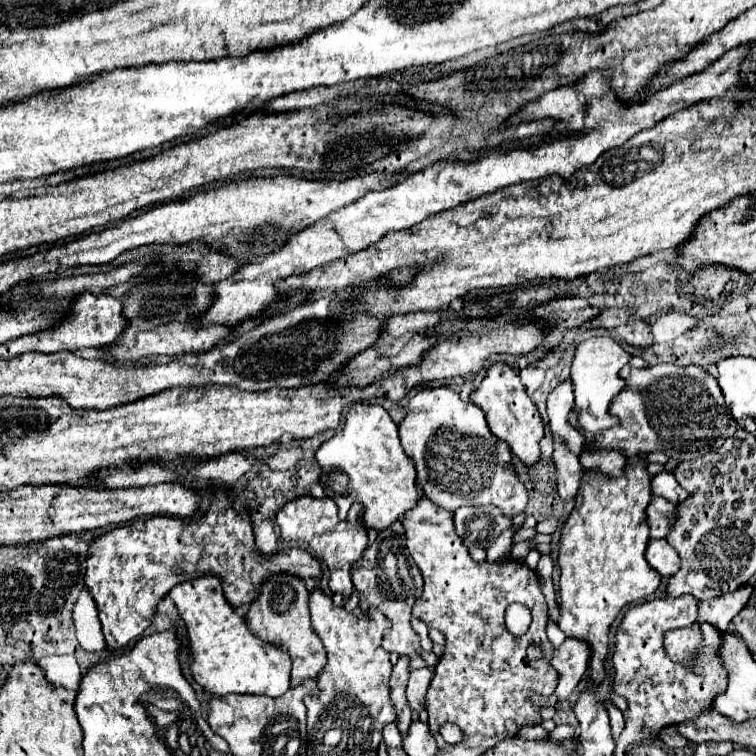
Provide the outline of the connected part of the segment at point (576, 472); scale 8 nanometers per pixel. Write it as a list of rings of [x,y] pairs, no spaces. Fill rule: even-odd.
[[[554,437],[554,453],[552,453],[552,461],[554,461],[554,475],[556,475],[556,489],[558,495],[568,501],[576,497],[576,491],[580,487],[580,479],[584,473],[584,467],[578,461],[578,455],[570,453],[570,449],[566,449],[566,443],[560,437]]]

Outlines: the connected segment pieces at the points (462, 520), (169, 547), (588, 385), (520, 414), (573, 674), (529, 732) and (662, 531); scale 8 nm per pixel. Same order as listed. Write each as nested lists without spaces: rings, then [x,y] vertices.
[[[494,505],[460,507],[454,511],[454,525],[466,547],[476,545],[488,549],[494,539],[512,525],[512,519]]]
[[[230,489],[214,491],[216,495],[208,511],[190,523],[176,517],[150,517],[112,529],[90,545],[84,581],[98,605],[106,643],[124,643],[124,647],[150,627],[150,617],[160,599],[182,581],[178,563],[208,563],[208,573],[220,577],[224,595],[232,607],[250,605],[260,585],[274,573],[290,571],[300,579],[322,577],[320,561],[302,547],[272,555],[260,553],[254,543],[250,509],[236,511]]]
[[[590,337],[582,343],[578,343],[570,367],[570,379],[574,385],[576,403],[578,409],[578,423],[584,431],[598,433],[602,429],[618,425],[618,419],[608,413],[608,407],[612,399],[622,391],[624,381],[618,377],[618,371],[630,361],[630,353],[616,343],[612,337]]]
[[[506,363],[490,365],[480,387],[472,391],[470,401],[486,413],[486,421],[488,421],[490,431],[500,439],[506,439],[512,453],[524,465],[534,465],[540,459],[540,445],[538,443],[544,437],[544,425],[542,425],[542,419],[540,419],[536,405],[528,397],[524,385],[520,383],[520,377],[516,375],[516,371],[512,367],[508,367]]]
[[[566,637],[566,641],[556,647],[550,663],[556,671],[560,671],[556,695],[560,697],[560,701],[564,701],[584,677],[590,663],[590,649],[586,649],[584,641],[574,641],[574,637]]]
[[[526,727],[524,731],[522,731],[522,735],[518,735],[520,739],[538,739],[540,737],[540,741],[548,741],[550,739],[550,733],[544,729],[544,727]]]
[[[654,497],[648,505],[648,525],[652,539],[666,539],[670,527],[674,525],[676,505],[664,497]]]

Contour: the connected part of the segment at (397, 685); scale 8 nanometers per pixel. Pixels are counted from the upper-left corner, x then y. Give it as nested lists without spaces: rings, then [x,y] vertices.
[[[400,657],[398,663],[394,665],[394,671],[392,671],[392,703],[396,707],[396,713],[398,713],[398,729],[400,733],[404,735],[406,729],[410,727],[410,707],[408,707],[408,699],[406,699],[406,687],[408,687],[408,677],[410,677],[410,669],[408,669],[408,661],[406,657]]]

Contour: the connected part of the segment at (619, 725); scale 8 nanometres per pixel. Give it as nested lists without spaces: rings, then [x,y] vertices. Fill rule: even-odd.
[[[608,705],[608,713],[610,713],[611,733],[616,739],[622,733],[622,729],[624,729],[624,717],[622,717],[622,711],[616,709],[614,705]]]

